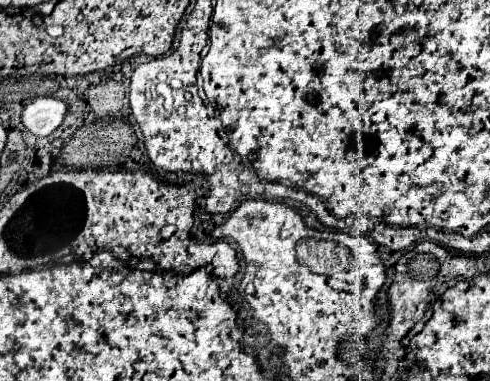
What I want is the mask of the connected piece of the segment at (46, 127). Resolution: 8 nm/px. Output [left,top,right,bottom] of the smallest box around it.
[21,96,67,136]

